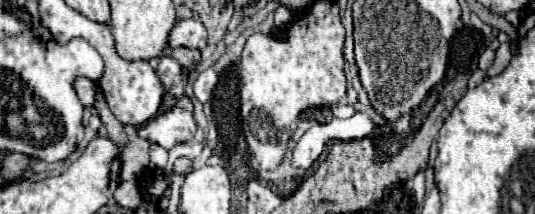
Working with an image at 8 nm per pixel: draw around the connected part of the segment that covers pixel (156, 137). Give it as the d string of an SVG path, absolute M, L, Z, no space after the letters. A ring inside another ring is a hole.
M181 97L177 99L177 107L157 115L155 119L151 119L149 123L145 123L145 127L139 127L139 135L147 135L149 141L171 149L177 143L185 143L191 141L195 135L195 119L193 119L193 105L191 99Z

